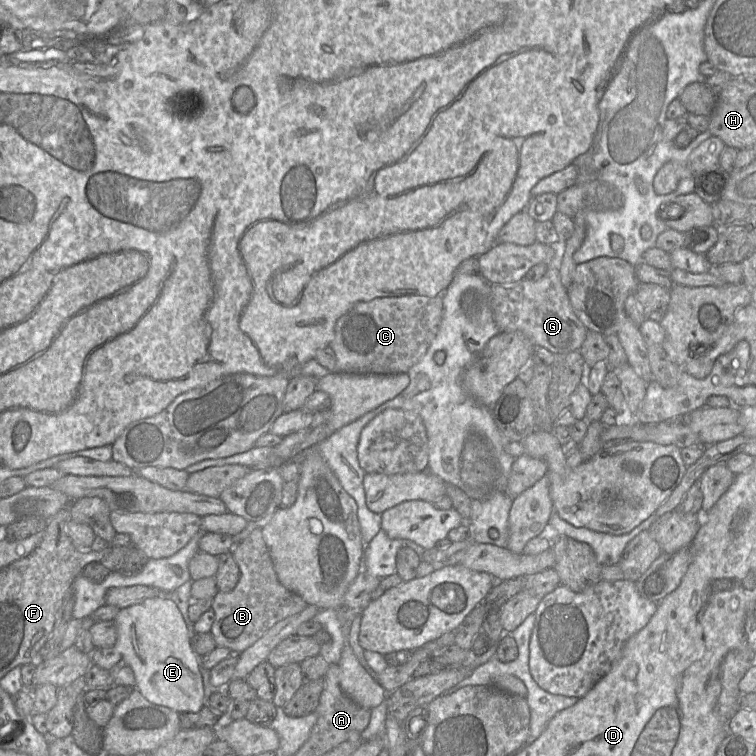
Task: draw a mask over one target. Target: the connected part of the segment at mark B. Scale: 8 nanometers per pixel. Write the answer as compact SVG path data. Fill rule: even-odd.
M261 528L254 529L240 544L235 544L232 555L239 567L240 579L232 591L219 591L213 598L214 622L210 634L216 647L228 648L232 654L238 655L276 623L301 612L307 604L279 582Z

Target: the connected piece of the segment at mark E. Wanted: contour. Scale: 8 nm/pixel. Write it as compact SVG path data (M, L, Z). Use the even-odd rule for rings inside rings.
M159 597L148 598L139 604L120 609L113 621L117 630L114 647L132 669L135 687L146 700L178 713L199 712L206 705L206 691L198 664L198 657L202 656L192 650L188 627L172 600Z

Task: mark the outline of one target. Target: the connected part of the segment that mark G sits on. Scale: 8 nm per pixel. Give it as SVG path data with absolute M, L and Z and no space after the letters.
M548 267L546 274L537 281L531 281L524 277L515 283L491 284L490 305L500 332L521 332L535 346L542 346L554 354L579 351L588 333L587 328L574 313L567 294L567 288L561 283L559 269L554 267Z

